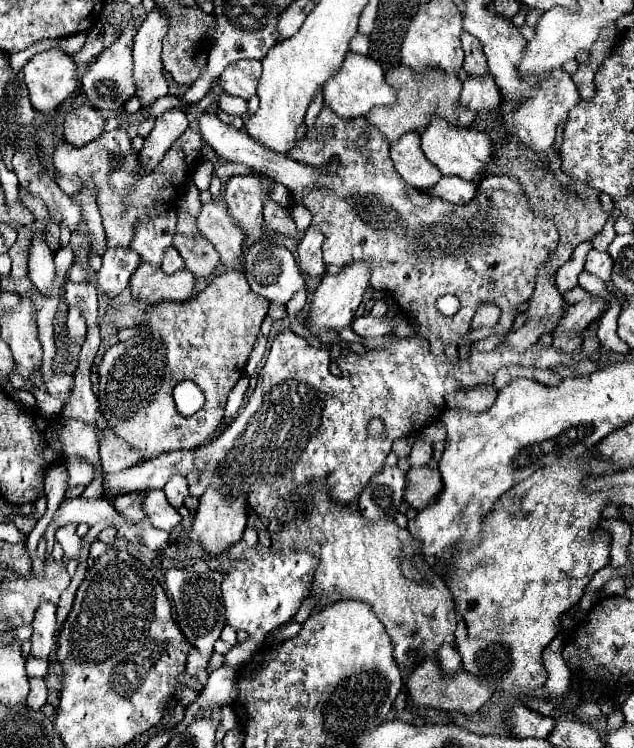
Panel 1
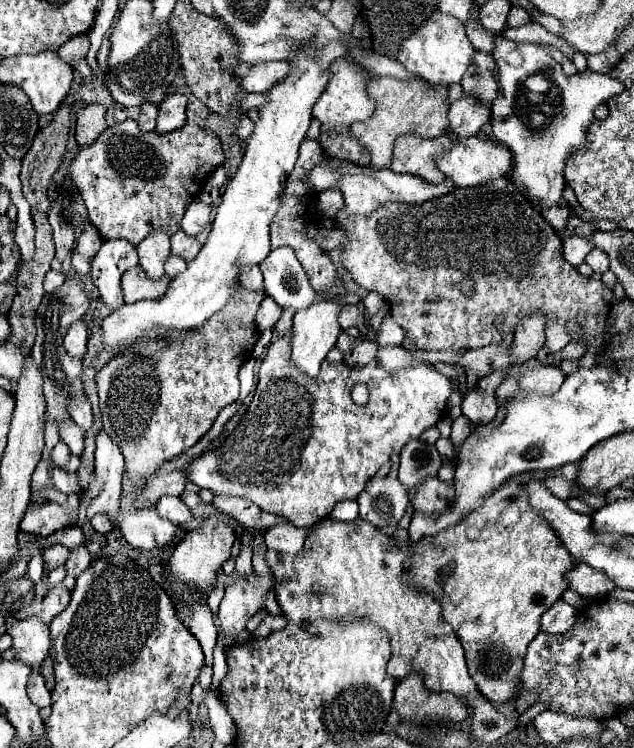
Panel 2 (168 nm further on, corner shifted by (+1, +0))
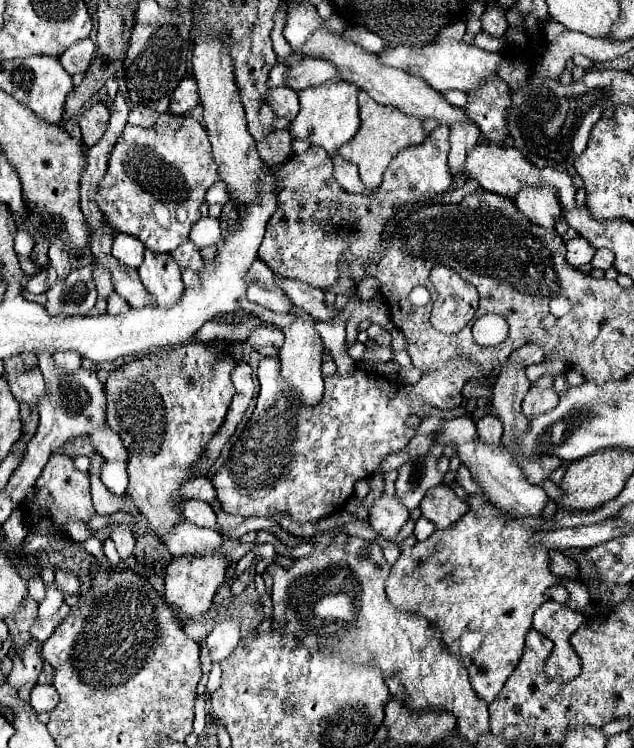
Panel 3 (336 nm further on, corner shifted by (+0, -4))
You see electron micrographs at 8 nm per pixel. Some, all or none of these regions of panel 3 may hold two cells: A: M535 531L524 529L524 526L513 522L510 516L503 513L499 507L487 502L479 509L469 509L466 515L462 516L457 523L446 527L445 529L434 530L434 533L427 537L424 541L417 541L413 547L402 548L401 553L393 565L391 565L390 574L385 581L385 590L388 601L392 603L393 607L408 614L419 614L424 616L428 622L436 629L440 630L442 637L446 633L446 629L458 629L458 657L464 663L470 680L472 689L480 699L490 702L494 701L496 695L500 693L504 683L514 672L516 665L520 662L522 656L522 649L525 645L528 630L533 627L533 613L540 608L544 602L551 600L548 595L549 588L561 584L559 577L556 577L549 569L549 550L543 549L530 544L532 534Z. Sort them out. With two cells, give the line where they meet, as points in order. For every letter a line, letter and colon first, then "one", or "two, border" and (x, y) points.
A: one

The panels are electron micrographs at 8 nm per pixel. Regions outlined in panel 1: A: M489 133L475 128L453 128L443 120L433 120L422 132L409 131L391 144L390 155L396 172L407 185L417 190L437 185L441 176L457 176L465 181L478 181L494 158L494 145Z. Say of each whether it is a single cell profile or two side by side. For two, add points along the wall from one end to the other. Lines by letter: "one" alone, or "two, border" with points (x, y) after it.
A: two, border (420, 133), (421, 151), (438, 169), (441, 175)

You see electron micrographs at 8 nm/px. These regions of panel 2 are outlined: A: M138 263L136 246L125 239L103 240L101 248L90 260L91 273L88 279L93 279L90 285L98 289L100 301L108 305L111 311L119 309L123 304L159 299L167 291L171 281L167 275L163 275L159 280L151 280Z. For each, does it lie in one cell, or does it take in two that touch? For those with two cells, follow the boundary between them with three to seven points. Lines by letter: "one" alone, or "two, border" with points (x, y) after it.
A: two, border (137, 265), (130, 267), (120, 277), (120, 287), (124, 303)

